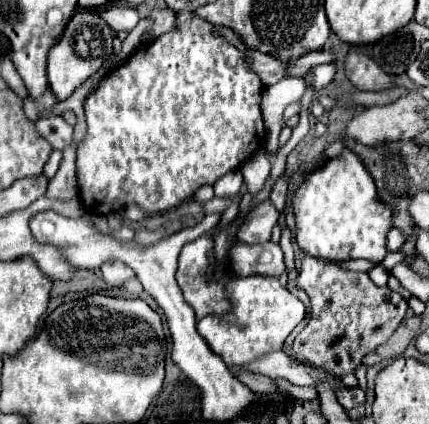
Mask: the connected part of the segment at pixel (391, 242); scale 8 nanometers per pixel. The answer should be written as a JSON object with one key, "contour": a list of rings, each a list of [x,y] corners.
{"contour":[[[395,227],[389,231],[389,237],[387,237],[387,249],[389,251],[397,251],[401,249],[401,245],[405,243],[405,235],[401,235]]]}

